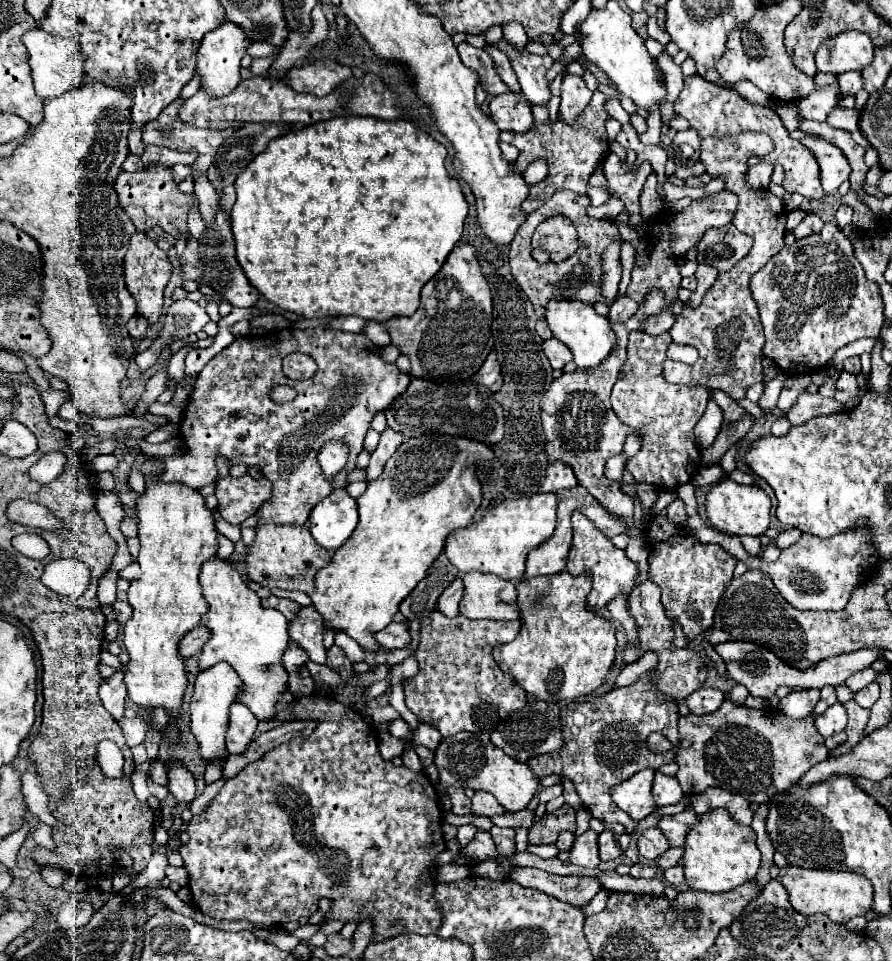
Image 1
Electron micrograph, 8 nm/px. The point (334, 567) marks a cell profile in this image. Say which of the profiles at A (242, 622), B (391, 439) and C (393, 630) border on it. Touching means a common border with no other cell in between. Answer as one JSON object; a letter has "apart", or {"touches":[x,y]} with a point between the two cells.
{"A":"apart","B":{"touches":[386,462]},"C":{"touches":[379,631]}}

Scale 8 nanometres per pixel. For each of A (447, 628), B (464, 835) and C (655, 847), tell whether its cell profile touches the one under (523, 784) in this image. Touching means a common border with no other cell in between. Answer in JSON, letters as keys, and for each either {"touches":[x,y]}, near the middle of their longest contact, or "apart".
{"A":{"touches":[466,731]},"B":"apart","C":"apart"}

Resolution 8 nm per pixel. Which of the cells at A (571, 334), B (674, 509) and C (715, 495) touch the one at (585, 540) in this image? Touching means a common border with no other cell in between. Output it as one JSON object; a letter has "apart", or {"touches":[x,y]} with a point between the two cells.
{"A":"apart","B":"apart","C":"apart"}

